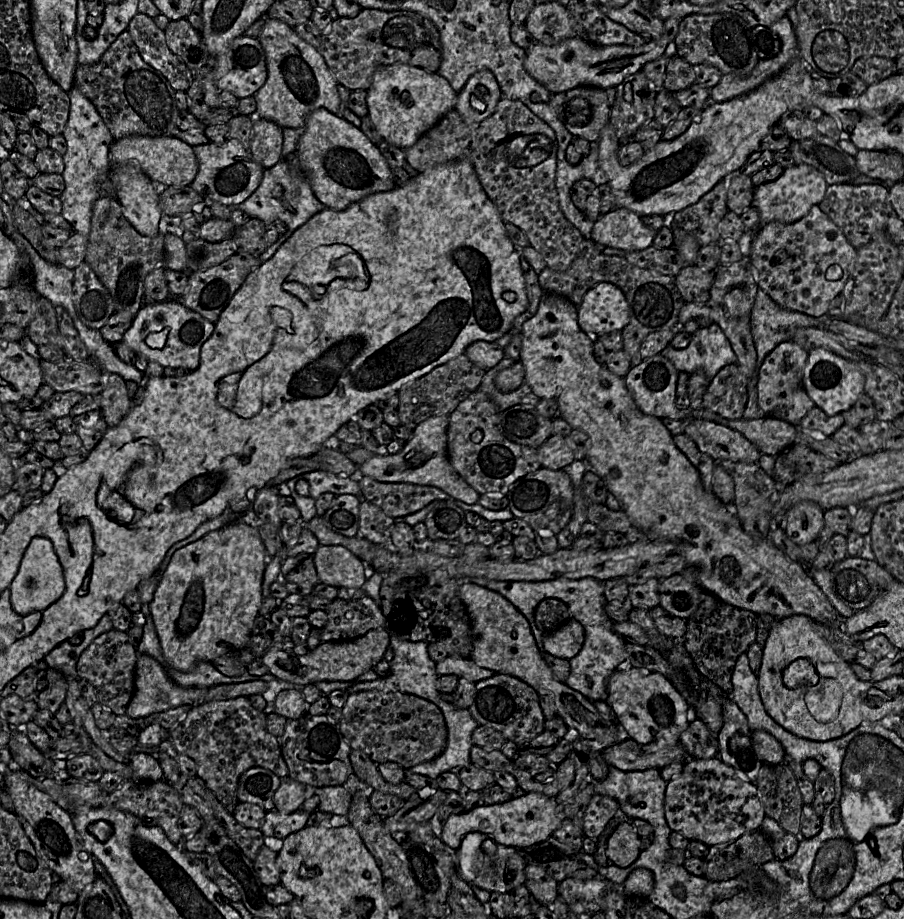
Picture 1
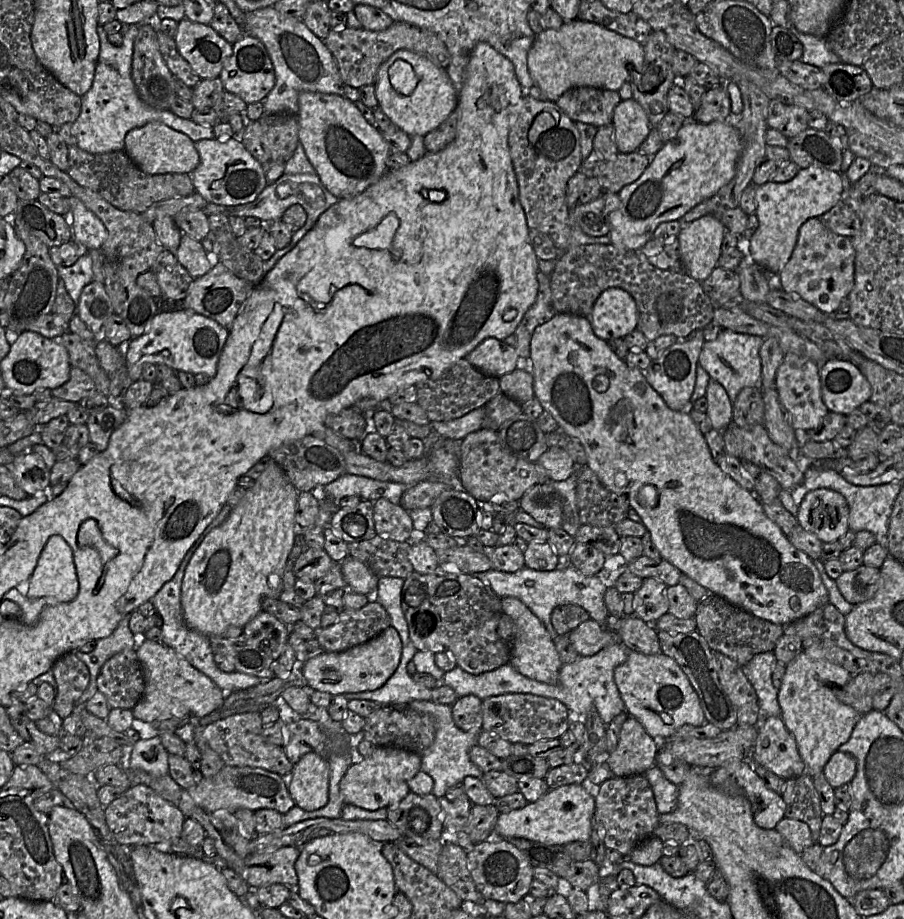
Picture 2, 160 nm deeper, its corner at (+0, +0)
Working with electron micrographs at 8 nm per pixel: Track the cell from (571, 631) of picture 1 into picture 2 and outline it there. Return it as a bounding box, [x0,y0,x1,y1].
[568,619,619,656]

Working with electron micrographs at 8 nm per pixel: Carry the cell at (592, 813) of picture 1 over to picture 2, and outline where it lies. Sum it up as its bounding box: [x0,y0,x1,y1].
[595,775,659,857]

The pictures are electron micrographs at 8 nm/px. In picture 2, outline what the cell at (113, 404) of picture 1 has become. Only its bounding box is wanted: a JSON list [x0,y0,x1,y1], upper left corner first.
[125,309,229,382]

